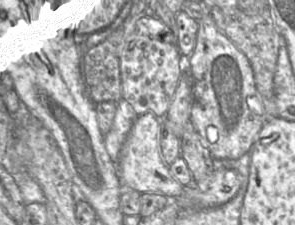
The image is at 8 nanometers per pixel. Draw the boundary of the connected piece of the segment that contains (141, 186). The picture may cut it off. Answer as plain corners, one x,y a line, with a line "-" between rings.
147,112
138,115
122,146
116,161
117,175
123,187
129,187
140,193
161,193
169,199
180,196
185,186
175,179
164,161
159,148
160,118

